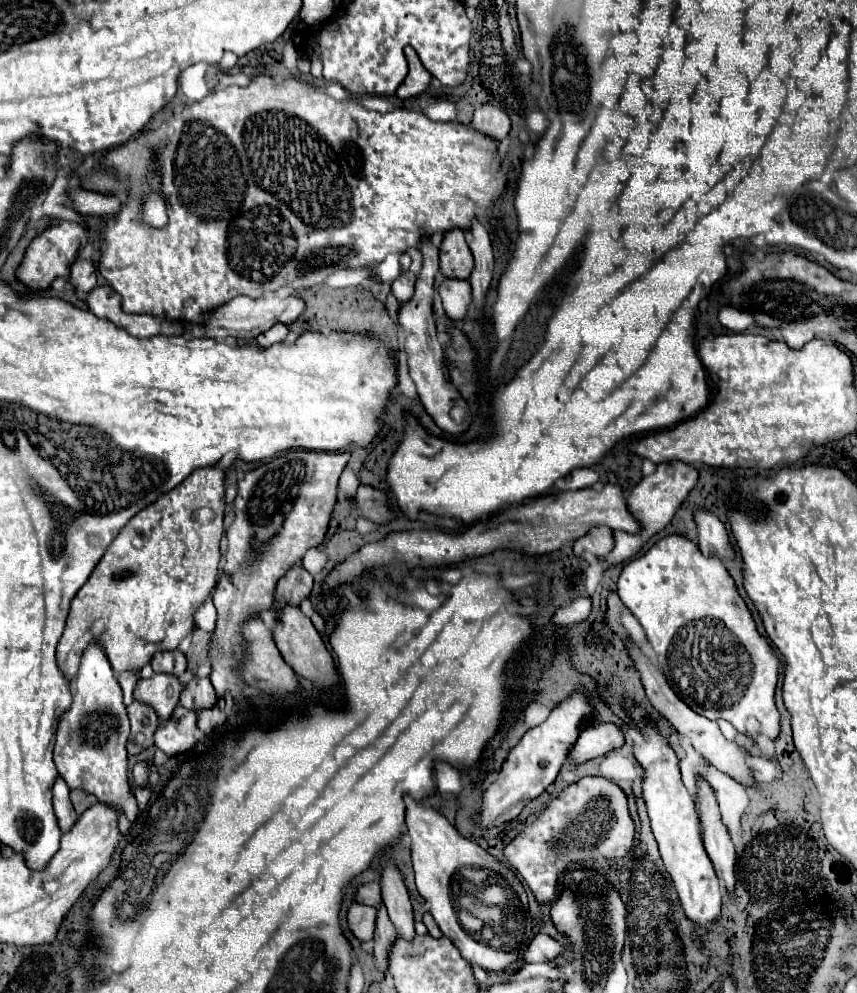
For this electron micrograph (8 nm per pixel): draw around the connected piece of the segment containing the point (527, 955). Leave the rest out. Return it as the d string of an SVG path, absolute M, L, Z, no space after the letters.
M536 934L534 940L530 942L528 950L524 952L524 960L526 962L548 962L554 960L562 954L564 946L560 942L556 942L552 936L548 934Z

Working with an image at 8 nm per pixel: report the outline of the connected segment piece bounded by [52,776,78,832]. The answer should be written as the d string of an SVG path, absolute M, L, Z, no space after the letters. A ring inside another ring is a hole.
M58 776L54 782L54 790L52 790L54 798L52 800L54 800L54 814L58 818L58 826L62 832L68 832L70 826L74 824L74 820L78 818L76 810L72 808L72 802L68 798L68 792L70 792L68 784Z

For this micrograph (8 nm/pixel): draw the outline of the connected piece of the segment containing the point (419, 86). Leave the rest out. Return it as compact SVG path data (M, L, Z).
M406 46L404 54L408 60L408 74L396 92L398 98L410 98L410 96L422 94L428 88L430 78L432 78L430 72L424 68L424 64L418 60L418 54L414 52L414 48Z

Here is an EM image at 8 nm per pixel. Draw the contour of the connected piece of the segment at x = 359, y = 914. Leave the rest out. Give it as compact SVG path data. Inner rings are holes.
M352 904L348 910L348 924L354 936L362 942L370 942L374 938L374 920L376 920L376 908Z

